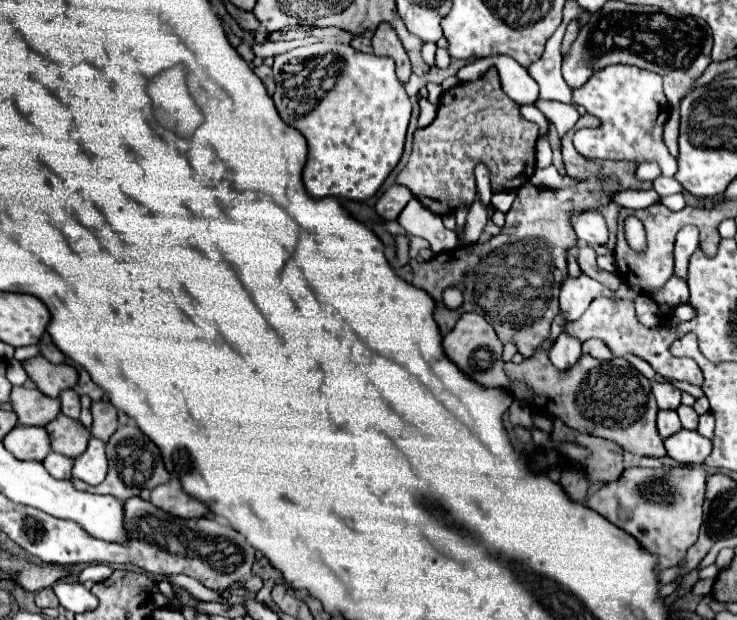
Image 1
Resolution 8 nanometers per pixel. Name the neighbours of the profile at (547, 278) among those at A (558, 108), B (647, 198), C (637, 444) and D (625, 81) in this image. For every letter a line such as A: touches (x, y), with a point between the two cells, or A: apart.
A: touches (571, 127)
B: touches (628, 188)
C: touches (533, 353)
D: touches (596, 157)

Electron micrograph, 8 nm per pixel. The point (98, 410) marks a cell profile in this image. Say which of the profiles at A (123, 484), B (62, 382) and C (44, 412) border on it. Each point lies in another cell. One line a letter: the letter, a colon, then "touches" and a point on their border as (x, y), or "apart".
A: touches (112, 434)
B: apart
C: apart

